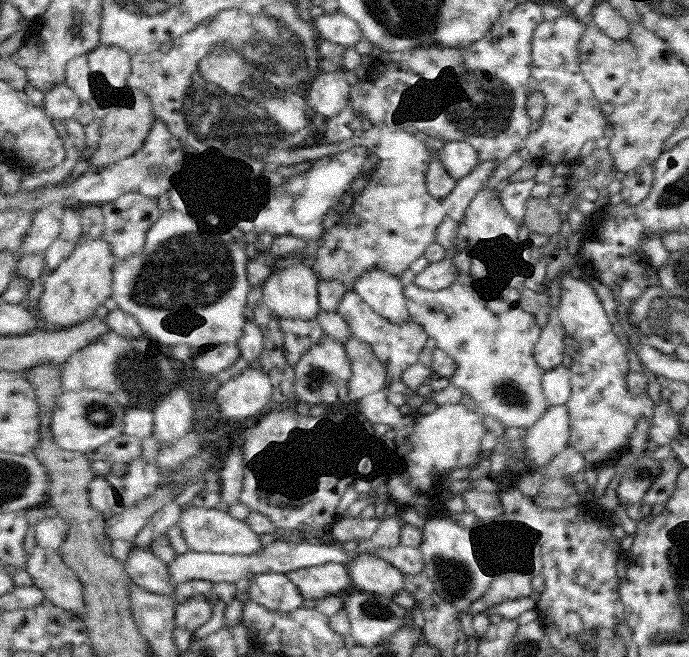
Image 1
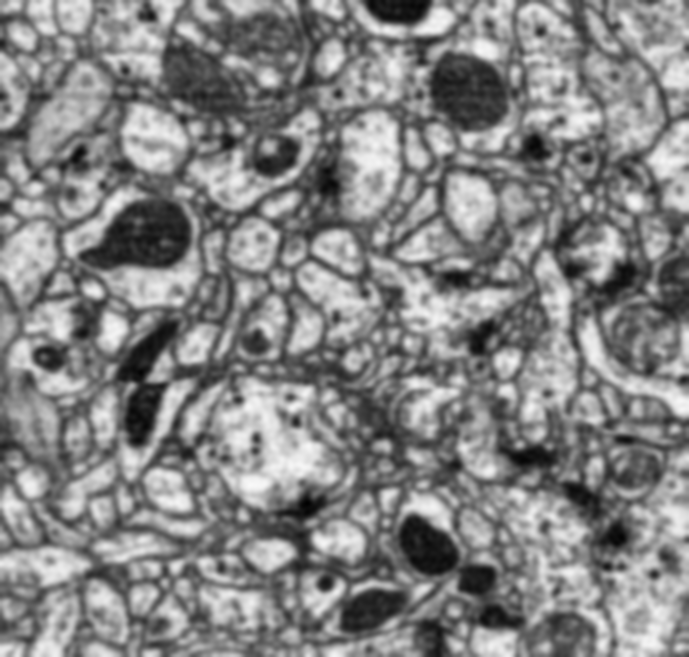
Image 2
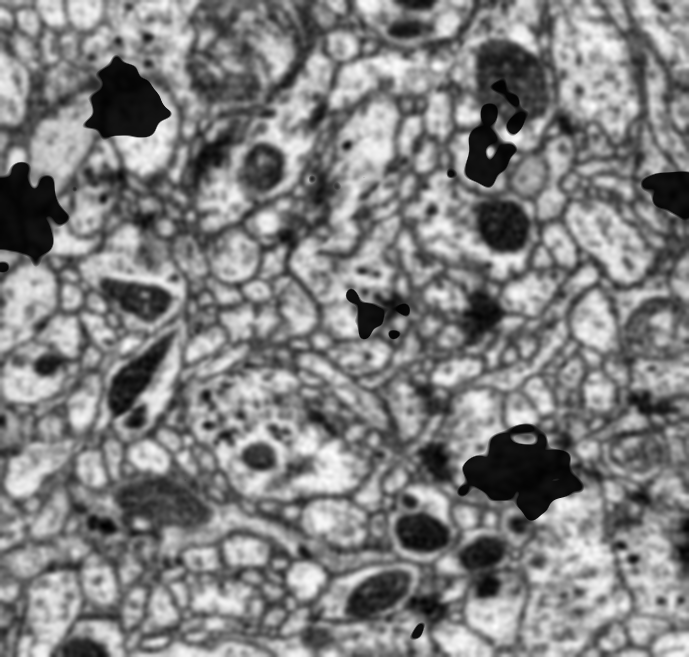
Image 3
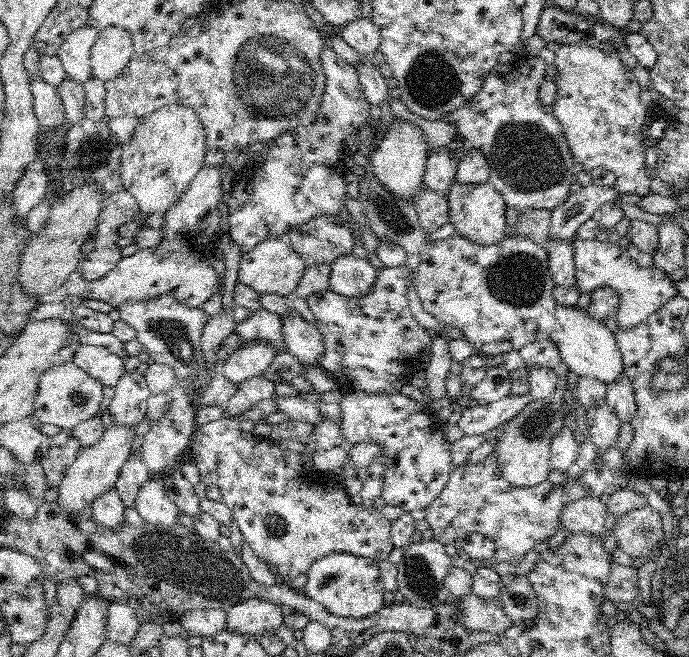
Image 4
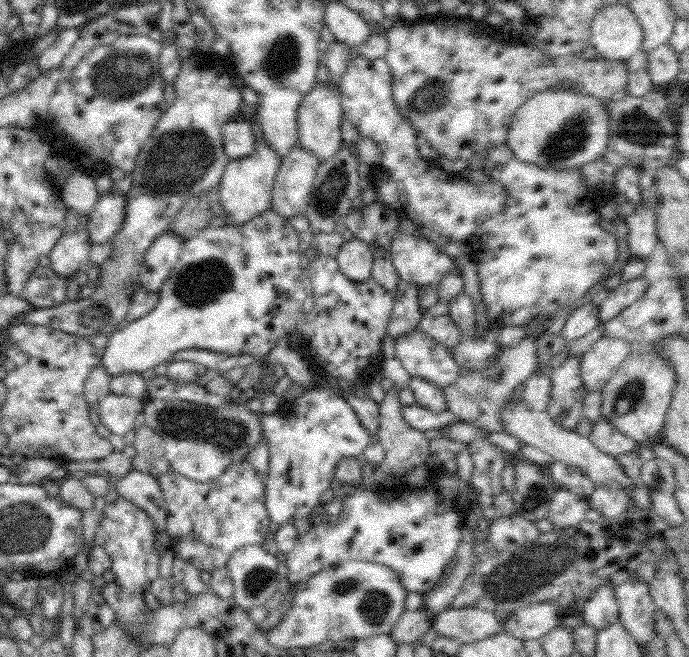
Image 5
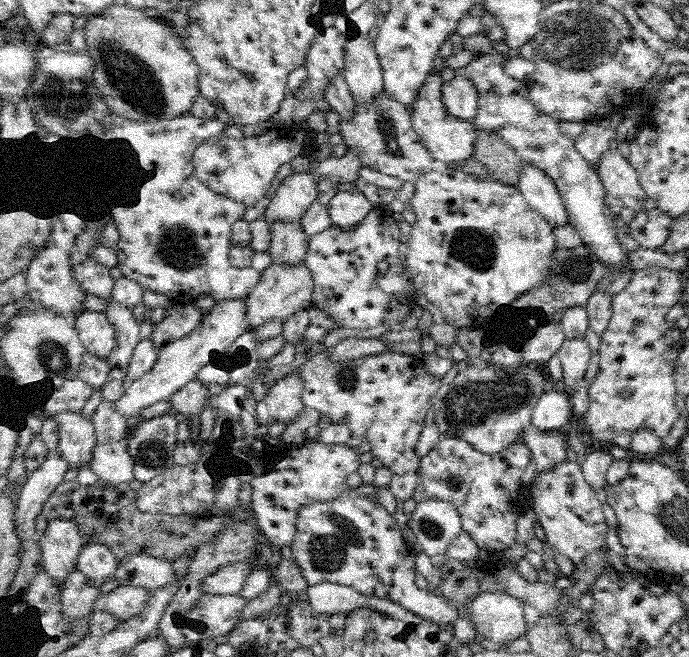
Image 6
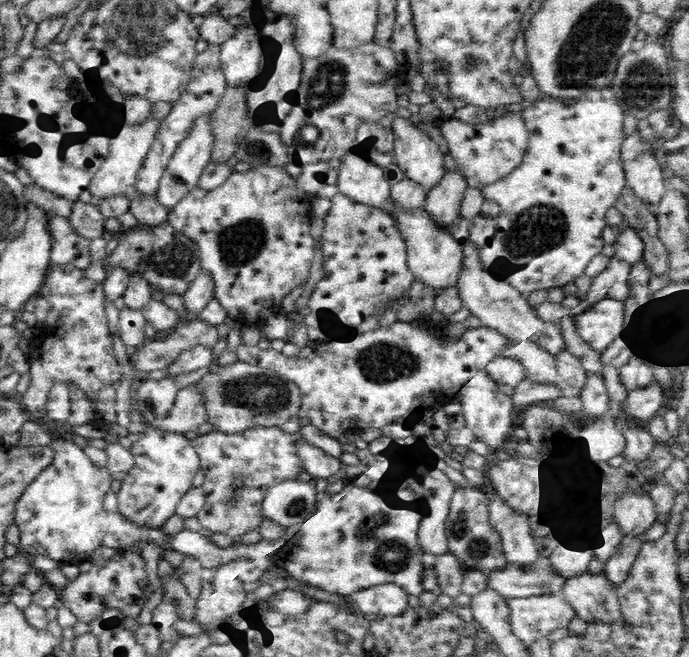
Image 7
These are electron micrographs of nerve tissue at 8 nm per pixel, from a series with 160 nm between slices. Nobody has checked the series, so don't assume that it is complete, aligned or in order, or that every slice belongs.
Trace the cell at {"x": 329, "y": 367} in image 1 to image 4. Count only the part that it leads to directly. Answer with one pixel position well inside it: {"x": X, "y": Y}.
{"x": 262, "y": 327}

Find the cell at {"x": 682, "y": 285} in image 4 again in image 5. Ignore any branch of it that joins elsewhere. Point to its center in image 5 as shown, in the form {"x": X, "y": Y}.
{"x": 183, "y": 158}

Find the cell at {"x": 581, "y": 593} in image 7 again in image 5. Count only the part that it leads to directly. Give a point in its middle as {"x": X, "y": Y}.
{"x": 557, "y": 643}

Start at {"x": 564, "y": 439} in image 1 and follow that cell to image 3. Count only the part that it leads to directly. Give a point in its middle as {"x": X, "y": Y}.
{"x": 536, "y": 389}

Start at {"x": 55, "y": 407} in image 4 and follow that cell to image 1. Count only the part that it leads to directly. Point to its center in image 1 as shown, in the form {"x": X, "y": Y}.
{"x": 88, "y": 419}

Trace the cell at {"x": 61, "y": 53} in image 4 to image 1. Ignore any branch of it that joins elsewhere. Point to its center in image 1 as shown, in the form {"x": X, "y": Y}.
{"x": 79, "y": 77}

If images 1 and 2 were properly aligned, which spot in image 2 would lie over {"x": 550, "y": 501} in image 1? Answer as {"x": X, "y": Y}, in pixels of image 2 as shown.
{"x": 523, "y": 484}

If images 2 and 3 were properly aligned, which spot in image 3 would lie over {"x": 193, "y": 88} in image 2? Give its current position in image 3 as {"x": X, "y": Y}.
{"x": 193, "y": 93}

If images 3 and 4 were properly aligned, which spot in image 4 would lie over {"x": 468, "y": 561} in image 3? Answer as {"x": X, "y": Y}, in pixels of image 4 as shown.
{"x": 467, "y": 629}

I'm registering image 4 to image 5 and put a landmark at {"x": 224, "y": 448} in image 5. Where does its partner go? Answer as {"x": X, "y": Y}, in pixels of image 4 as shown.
{"x": 488, "y": 453}

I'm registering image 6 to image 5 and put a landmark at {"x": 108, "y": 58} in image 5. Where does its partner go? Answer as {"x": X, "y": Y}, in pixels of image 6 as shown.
{"x": 593, "y": 22}

